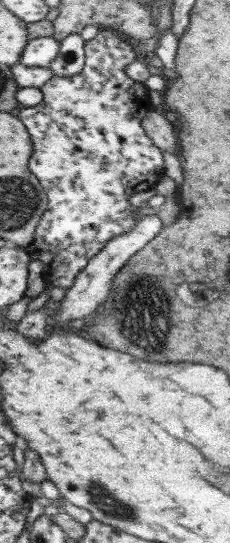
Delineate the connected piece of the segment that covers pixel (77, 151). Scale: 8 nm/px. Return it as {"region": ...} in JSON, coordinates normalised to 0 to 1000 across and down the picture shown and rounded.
{"region":[[[430,52],[413,70],[374,77],[374,118],[361,129],[317,140],[248,140],[239,136],[204,155],[174,162],[187,171],[187,184],[174,190],[139,197],[91,197],[83,201],[91,203],[83,217],[100,217],[100,225],[117,225],[117,236],[135,239],[135,250],[152,254],[152,291],[135,291],[135,313],[178,331],[187,348],[217,366],[217,383],[200,392],[187,392],[152,442],[126,453],[100,453],[100,459],[126,462],[135,479],[170,477],[170,481],[187,483],[200,517],[217,530],[261,527],[283,534],[309,532],[326,525],[326,514],[339,510],[339,505],[391,486],[396,477],[413,470],[448,464],[465,446],[517,436],[526,431],[583,424],[600,414],[600,401],[622,398],[622,394],[596,394],[596,381],[561,376],[561,365],[570,365],[574,357],[661,350],[722,315],[722,295],[709,276],[665,262],[622,230],[639,214],[652,214],[652,206],[665,206],[674,199],[657,192],[657,184],[648,184],[648,166],[630,153],[587,151],[587,145],[552,136],[552,120],[600,110],[596,103],[578,99],[578,85],[561,81],[561,76],[570,74],[557,74],[543,66],[535,70],[500,66],[491,53]]]}

